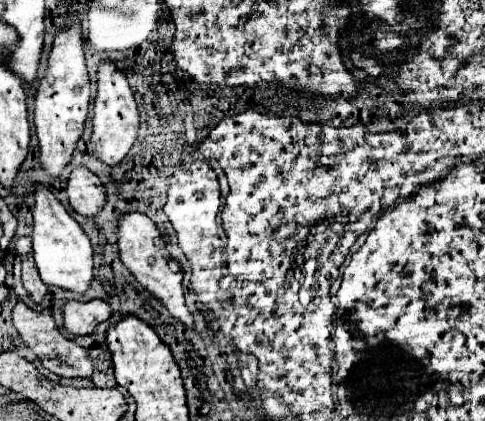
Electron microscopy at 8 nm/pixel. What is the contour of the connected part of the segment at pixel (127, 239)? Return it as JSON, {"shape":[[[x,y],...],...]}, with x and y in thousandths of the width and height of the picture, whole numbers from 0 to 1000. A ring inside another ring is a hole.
{"shape":[[[289,504],[256,508],[243,532],[243,580],[247,580],[247,613],[256,632],[276,651],[276,660],[293,675],[293,684],[305,689],[322,713],[330,713],[346,732],[355,755],[375,765],[388,784],[400,784],[400,755],[379,722],[371,627],[355,618],[351,603],[338,594],[338,565],[330,546],[318,537],[318,527]]]}

